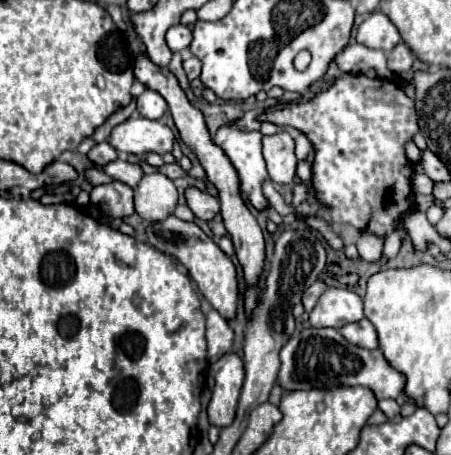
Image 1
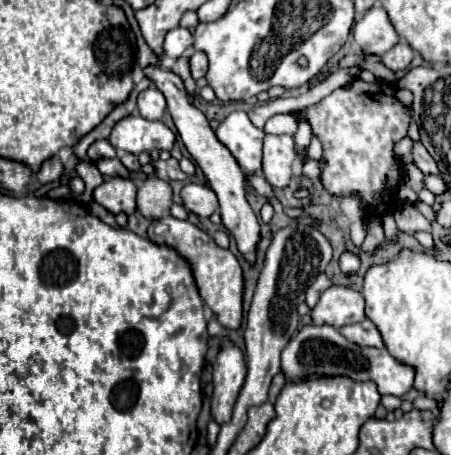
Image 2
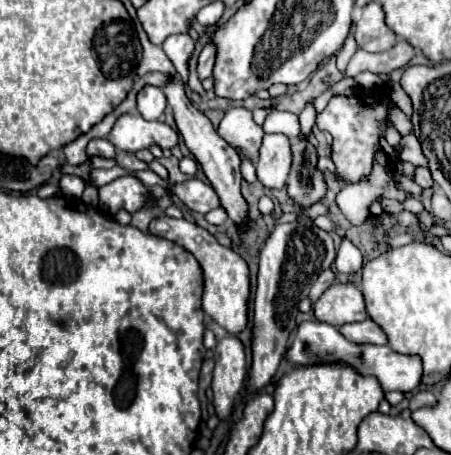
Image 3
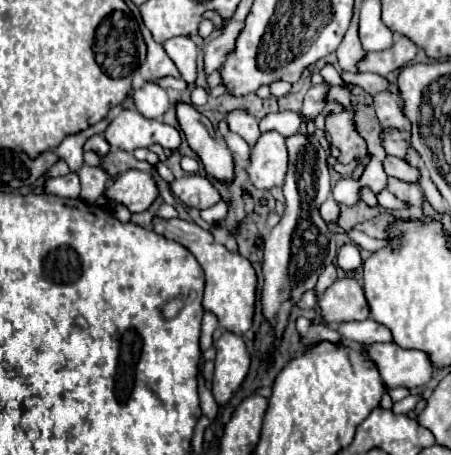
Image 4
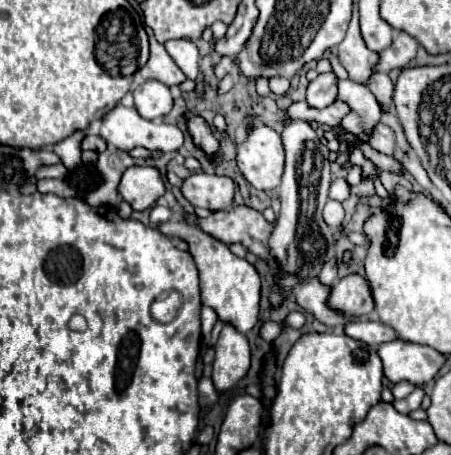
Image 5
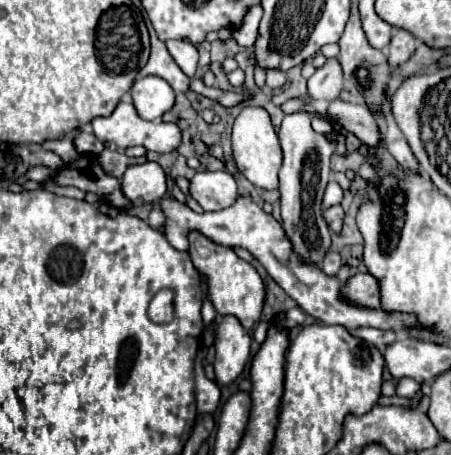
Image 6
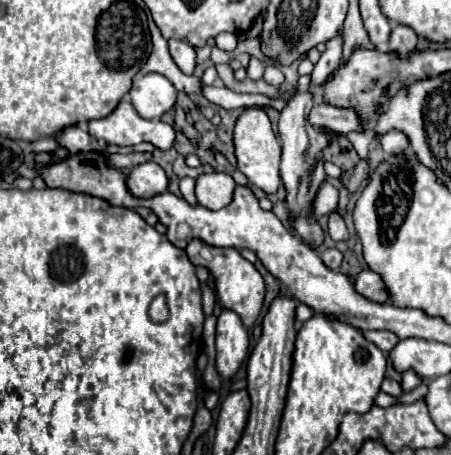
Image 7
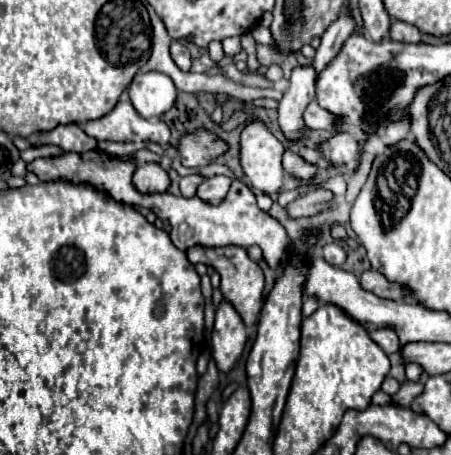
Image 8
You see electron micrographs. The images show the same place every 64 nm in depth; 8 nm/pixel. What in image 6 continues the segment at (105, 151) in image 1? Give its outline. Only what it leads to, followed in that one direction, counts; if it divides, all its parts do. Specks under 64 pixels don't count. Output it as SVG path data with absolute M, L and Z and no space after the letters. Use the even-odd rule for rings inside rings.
M78 130L74 134L74 148L80 152L80 154L100 154L104 150L104 144L90 132L82 132Z

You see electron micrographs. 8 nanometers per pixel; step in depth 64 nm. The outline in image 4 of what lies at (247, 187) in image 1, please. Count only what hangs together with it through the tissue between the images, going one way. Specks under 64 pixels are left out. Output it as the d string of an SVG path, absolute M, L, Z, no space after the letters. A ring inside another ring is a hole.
M236 110L236 112L230 112L226 116L226 120L228 120L228 126L232 132L242 136L250 146L256 144L258 136L260 136L260 128L258 128L258 120L254 116L250 116L244 110Z

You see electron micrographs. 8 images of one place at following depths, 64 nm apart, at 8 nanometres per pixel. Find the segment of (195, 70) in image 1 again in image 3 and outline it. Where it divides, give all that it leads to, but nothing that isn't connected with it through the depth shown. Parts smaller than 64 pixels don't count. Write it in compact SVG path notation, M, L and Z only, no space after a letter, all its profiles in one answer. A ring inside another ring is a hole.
M206 44L198 56L198 76L202 80L212 76L214 62L216 62L216 48L212 48L212 44Z

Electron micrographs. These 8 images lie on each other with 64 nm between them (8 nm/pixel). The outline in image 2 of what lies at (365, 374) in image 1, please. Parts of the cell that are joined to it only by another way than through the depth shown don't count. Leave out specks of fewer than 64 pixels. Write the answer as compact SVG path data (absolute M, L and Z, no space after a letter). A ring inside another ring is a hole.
M328 324L304 326L290 340L290 344L282 352L282 372L288 380L296 382L308 374L346 374L354 380L372 380L376 382L382 396L404 396L408 390L412 390L412 380L416 374L414 368L408 368L408 364L400 364L400 360L392 358L386 348L362 348L358 344L352 344L334 326Z

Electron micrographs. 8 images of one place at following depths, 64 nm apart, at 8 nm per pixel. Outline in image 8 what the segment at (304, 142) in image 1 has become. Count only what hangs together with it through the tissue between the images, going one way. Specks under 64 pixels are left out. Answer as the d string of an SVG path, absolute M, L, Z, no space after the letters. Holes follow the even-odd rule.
M344 8L344 12L340 12L340 16L326 28L324 36L320 36L320 46L316 48L316 56L314 56L316 72L322 72L326 64L340 52L344 40L354 32L354 28L356 28L356 20L352 18L350 10Z

